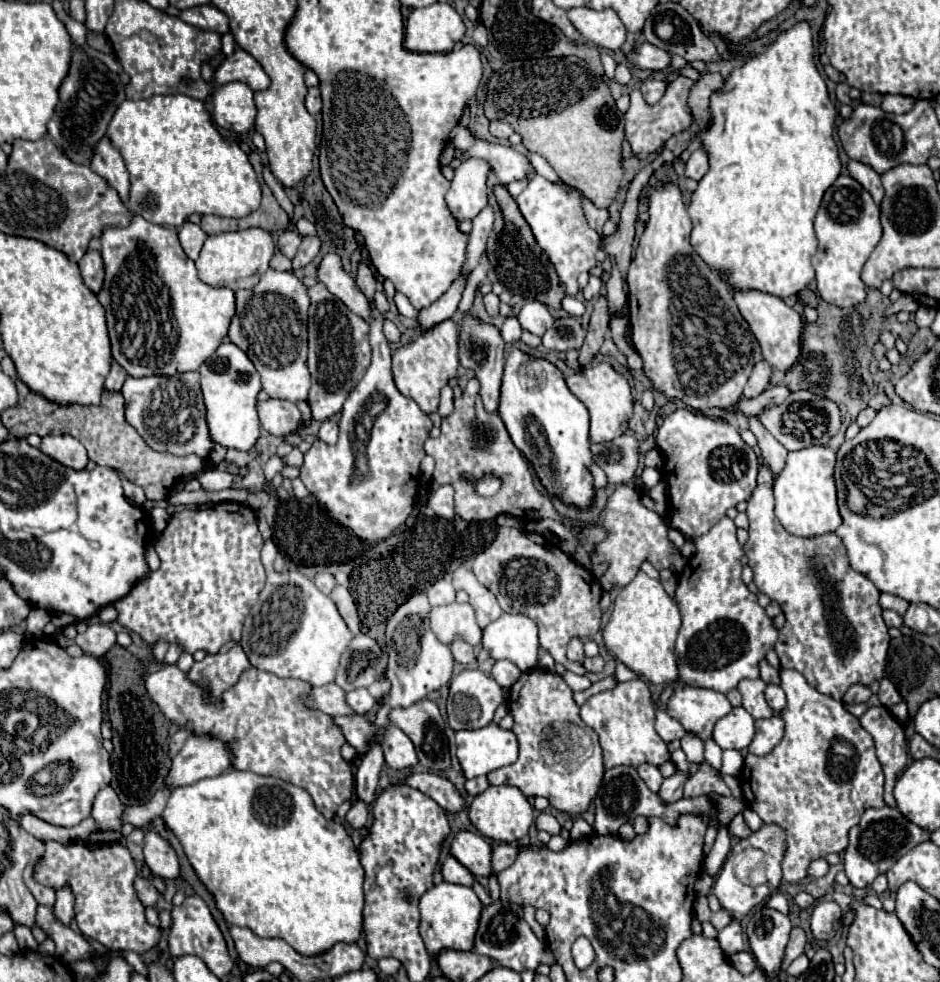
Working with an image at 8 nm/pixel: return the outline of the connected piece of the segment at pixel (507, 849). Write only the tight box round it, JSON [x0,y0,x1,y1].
[493,843,519,873]

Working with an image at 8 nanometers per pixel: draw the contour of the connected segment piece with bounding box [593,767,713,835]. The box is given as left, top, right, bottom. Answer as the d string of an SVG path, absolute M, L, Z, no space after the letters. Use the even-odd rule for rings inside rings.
M613 767L605 771L603 783L599 787L599 793L595 797L595 833L597 835L617 835L617 829L623 823L633 823L633 819L637 815L643 817L651 817L651 815L663 815L663 819L667 819L667 823L675 823L675 815L681 815L683 811L691 811L691 813L705 813L707 819L713 817L713 807L707 795L697 797L697 799L681 799L673 805L663 805L663 801L659 799L657 793L653 793L643 779L637 775L635 767Z

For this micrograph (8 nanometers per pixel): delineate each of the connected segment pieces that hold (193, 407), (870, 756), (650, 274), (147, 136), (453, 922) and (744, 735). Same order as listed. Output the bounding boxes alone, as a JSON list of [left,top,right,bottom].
[[123,373,215,459],[739,669,883,883],[629,183,761,411],[107,95,261,227],[419,881,483,961],[713,707,755,749]]

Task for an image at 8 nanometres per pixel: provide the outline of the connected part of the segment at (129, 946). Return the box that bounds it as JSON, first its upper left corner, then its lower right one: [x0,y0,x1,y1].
[33,841,159,955]

